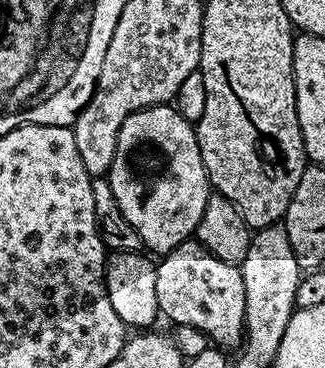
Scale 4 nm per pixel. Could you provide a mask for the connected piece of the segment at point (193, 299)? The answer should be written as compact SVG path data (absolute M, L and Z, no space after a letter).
M196 239L184 240L164 253L155 274L155 298L159 298L158 313L174 325L195 326L216 347L236 349L245 334L245 291L238 265L215 258Z

